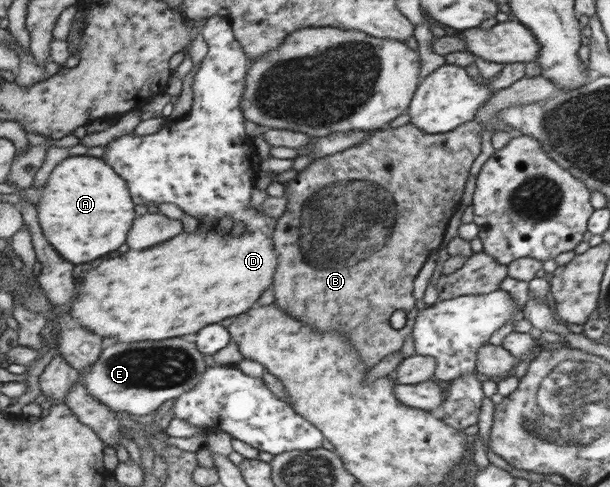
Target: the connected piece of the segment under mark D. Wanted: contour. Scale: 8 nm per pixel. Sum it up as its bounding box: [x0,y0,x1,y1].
[68,224,280,346]

